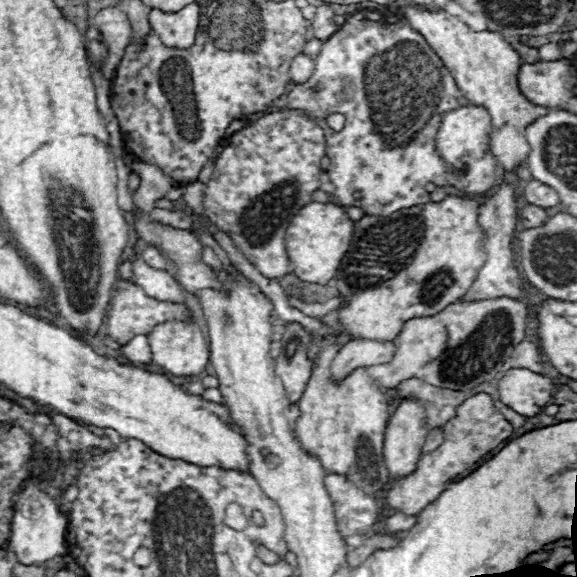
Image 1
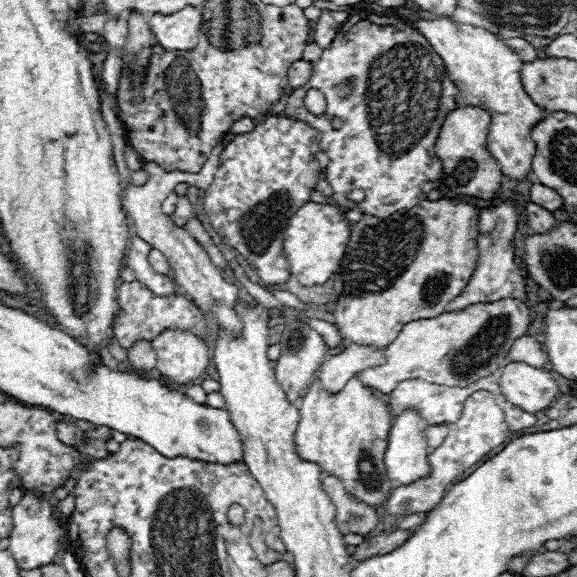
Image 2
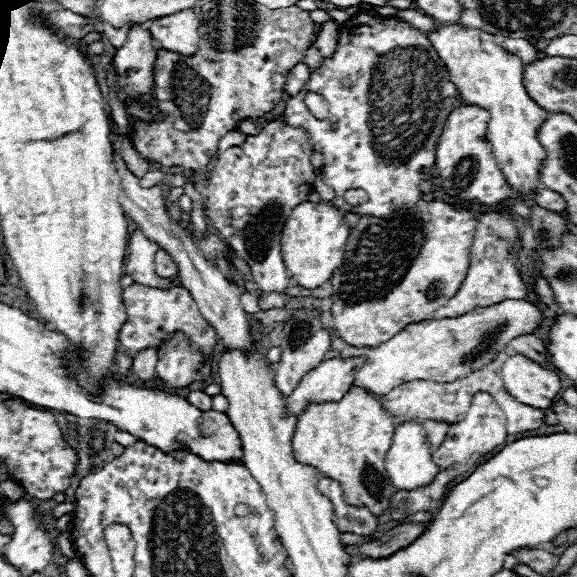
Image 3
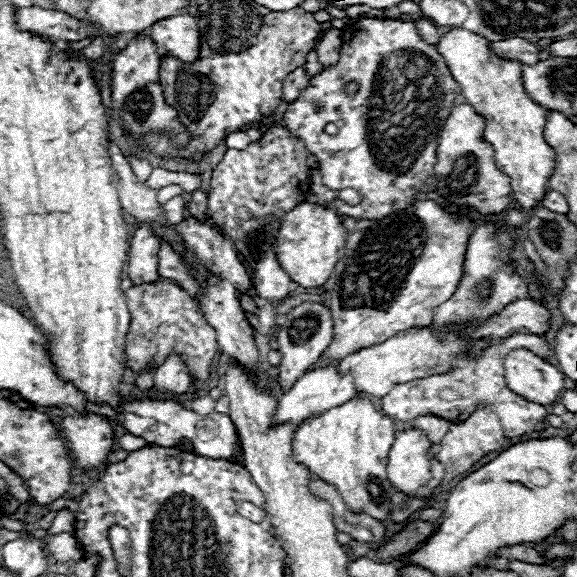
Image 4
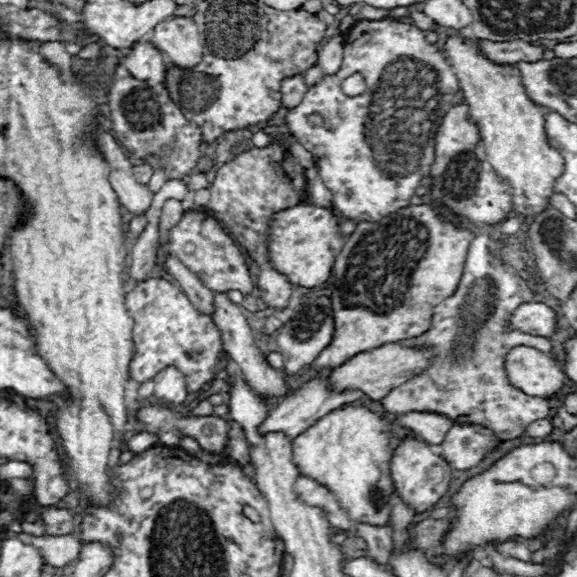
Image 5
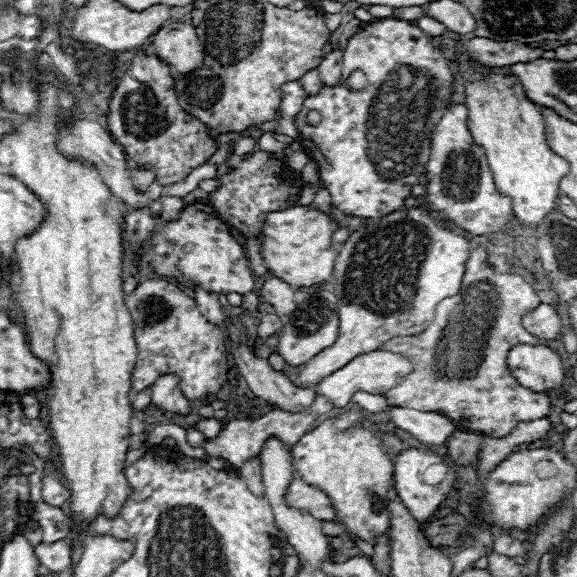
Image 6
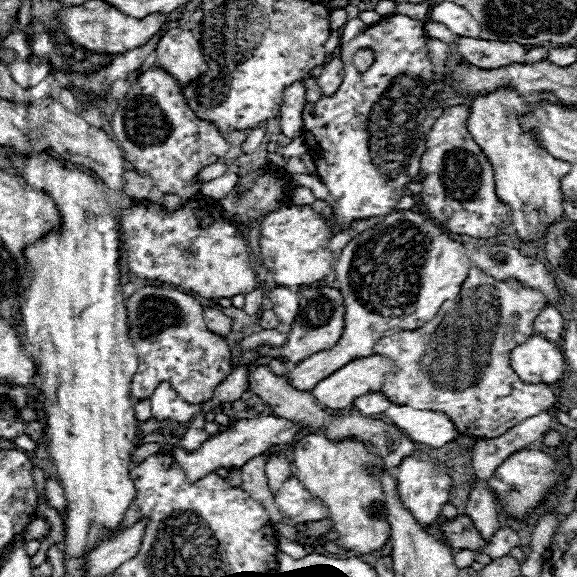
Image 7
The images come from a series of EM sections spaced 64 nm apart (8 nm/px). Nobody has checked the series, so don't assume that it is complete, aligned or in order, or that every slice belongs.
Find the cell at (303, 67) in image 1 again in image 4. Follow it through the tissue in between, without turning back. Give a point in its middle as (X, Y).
(297, 81)

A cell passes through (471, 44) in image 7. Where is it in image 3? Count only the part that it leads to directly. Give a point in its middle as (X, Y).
(522, 48)

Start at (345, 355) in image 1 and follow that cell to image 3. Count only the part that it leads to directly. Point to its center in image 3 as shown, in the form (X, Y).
(329, 383)

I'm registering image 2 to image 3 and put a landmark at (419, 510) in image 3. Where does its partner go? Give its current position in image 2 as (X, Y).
(419, 510)

